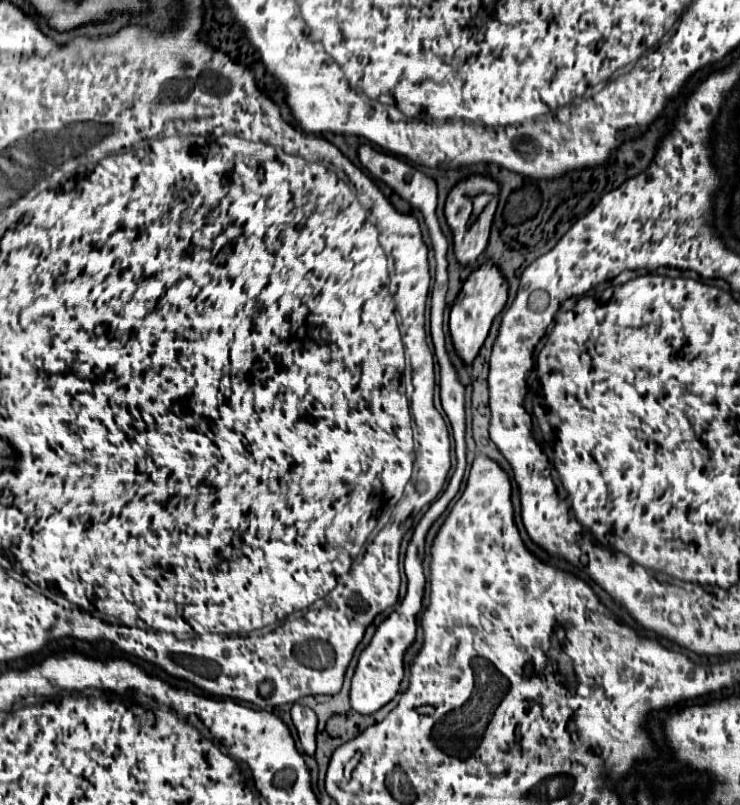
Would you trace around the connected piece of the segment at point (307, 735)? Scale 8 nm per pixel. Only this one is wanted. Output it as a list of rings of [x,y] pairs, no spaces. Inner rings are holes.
[[[295,703],[291,709],[291,719],[293,719],[293,725],[297,729],[297,735],[299,735],[299,741],[301,741],[305,755],[311,757],[315,753],[315,733],[317,733],[315,713],[309,707]]]

